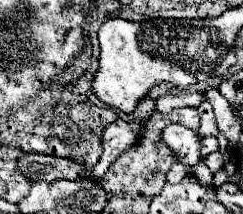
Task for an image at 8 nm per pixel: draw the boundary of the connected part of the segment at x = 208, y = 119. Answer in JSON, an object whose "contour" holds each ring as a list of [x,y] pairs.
{"contour":[[[204,100],[198,110],[200,110],[200,138],[204,138],[204,136],[218,136],[216,118],[214,118],[214,112],[210,108],[210,102]]]}

